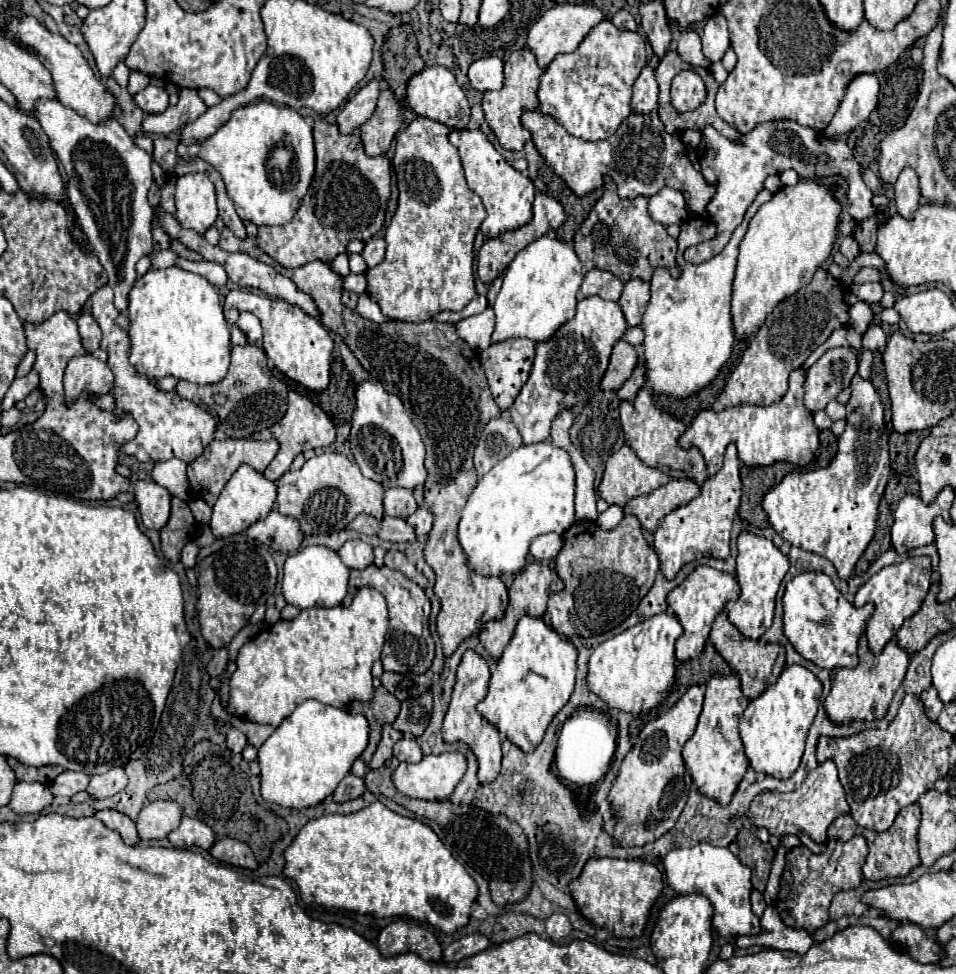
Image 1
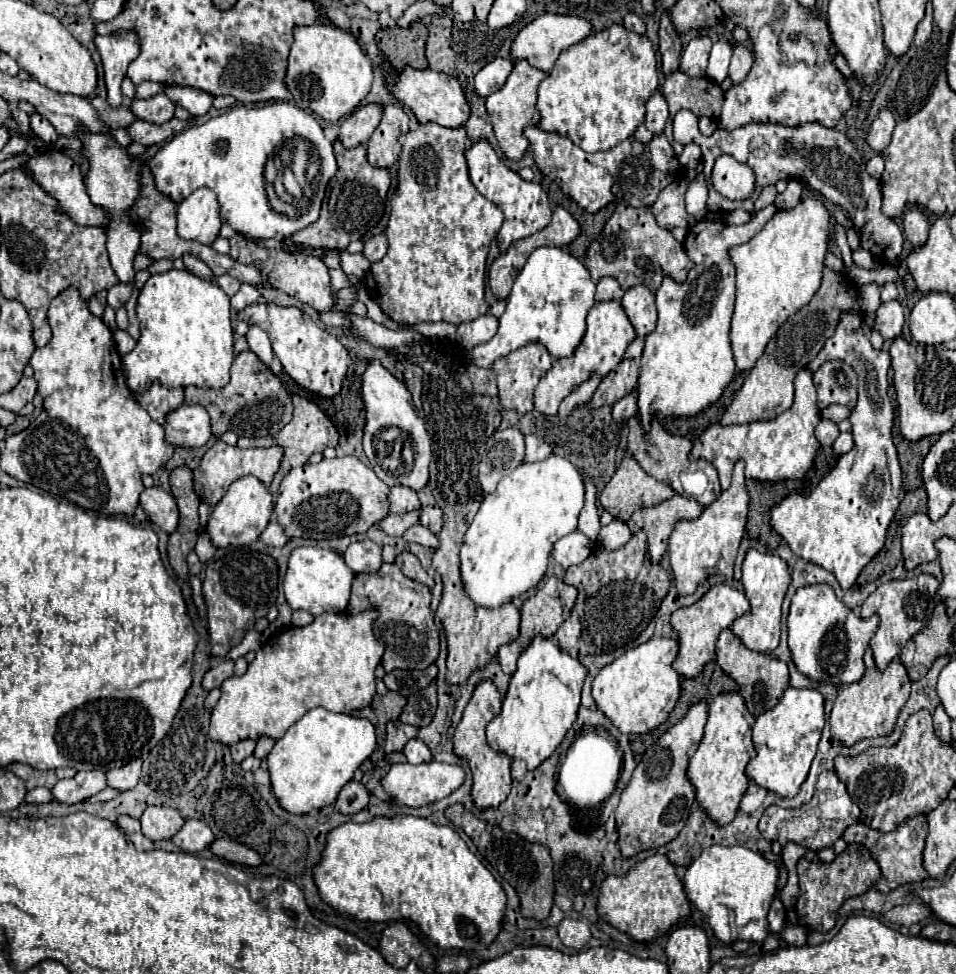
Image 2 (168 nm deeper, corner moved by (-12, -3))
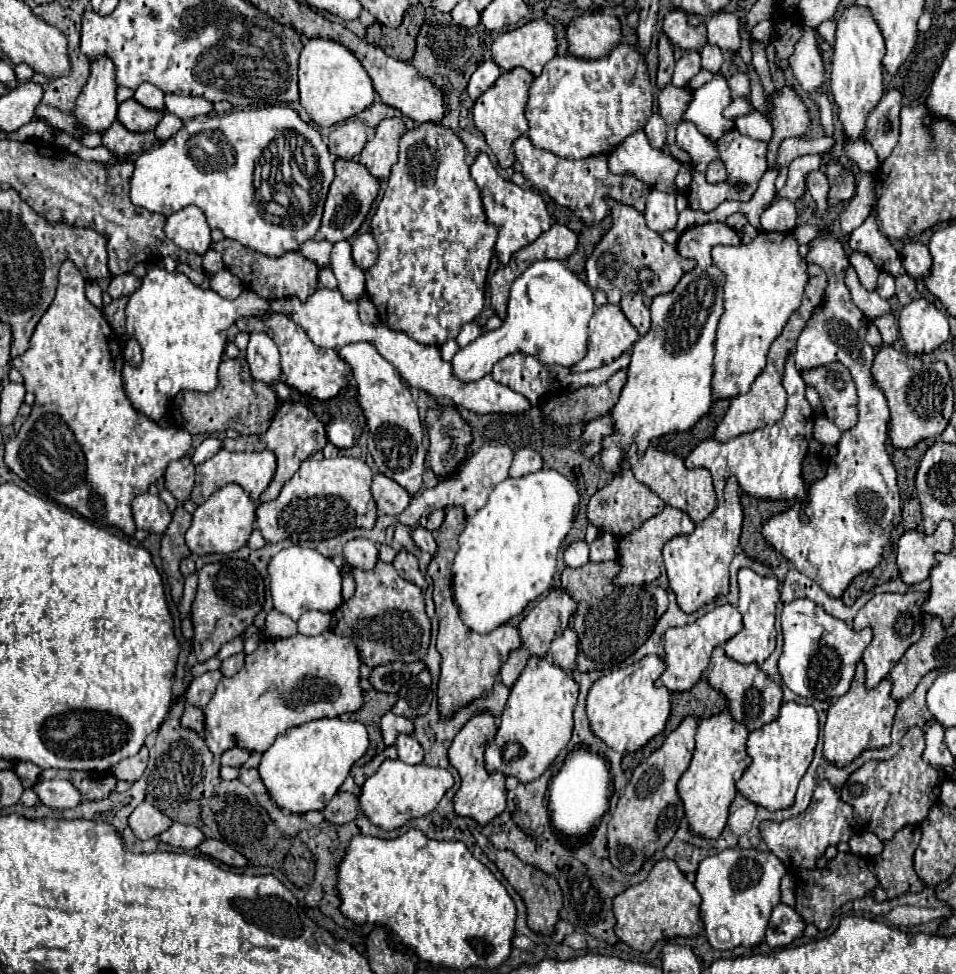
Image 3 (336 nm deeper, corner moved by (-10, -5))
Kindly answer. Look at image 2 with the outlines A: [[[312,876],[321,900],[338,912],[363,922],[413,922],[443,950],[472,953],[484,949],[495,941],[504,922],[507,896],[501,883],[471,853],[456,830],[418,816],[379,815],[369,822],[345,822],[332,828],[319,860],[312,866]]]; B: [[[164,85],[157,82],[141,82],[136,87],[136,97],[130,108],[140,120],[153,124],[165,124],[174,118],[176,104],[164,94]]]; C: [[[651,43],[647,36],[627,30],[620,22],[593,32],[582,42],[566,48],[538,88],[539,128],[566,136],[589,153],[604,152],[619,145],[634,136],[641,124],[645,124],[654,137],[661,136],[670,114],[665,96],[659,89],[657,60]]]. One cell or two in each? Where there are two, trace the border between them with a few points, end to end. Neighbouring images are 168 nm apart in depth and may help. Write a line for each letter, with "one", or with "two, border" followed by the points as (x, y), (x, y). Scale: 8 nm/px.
A: one
B: two, border (163, 92), (160, 91), (150, 97), (136, 97)
C: two, border (658, 87), (645, 103), (644, 123)

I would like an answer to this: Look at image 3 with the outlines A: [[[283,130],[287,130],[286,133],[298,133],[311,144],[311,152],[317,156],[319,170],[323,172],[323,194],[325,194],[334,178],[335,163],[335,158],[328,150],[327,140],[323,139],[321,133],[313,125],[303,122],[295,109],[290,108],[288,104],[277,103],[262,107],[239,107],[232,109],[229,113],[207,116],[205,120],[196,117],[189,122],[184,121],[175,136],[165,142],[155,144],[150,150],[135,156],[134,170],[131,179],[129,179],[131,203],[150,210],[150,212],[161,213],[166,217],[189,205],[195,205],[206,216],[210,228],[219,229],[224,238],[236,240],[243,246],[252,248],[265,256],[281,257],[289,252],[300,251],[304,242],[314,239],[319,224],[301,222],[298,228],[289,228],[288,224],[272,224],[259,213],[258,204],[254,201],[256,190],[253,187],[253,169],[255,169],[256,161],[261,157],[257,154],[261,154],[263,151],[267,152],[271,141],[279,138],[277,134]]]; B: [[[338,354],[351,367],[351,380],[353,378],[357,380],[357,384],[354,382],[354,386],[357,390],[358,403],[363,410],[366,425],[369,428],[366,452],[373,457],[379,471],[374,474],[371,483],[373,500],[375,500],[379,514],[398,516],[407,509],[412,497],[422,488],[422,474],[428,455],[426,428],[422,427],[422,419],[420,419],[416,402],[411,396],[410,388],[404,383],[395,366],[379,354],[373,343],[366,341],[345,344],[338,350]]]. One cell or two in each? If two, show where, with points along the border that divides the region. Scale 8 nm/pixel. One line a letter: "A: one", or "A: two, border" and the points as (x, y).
A: one
B: two, border (378, 473), (382, 472), (394, 479), (412, 496)

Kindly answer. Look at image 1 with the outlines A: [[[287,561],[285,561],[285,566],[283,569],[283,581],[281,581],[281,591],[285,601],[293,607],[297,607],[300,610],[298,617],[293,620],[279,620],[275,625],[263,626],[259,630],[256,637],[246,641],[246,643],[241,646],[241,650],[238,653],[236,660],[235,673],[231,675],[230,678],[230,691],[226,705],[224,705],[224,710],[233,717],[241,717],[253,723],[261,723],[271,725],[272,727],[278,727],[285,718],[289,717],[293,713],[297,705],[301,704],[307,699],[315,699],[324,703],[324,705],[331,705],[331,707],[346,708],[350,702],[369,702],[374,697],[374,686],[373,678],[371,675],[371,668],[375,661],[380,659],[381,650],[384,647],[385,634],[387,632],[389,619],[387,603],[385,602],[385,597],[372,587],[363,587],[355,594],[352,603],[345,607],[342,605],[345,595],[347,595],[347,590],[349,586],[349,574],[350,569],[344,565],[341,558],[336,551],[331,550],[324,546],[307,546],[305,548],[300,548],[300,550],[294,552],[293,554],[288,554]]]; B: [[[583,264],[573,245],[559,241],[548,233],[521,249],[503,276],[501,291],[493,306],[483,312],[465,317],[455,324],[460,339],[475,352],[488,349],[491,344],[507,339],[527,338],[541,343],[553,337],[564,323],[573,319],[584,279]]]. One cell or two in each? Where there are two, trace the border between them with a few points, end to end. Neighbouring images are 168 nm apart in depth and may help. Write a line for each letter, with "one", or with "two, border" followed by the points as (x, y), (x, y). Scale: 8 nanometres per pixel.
A: two, border (341, 605), (337, 604), (330, 607), (311, 606), (300, 610)
B: two, border (492, 306), (494, 314), (493, 330), (490, 335), (492, 343)

